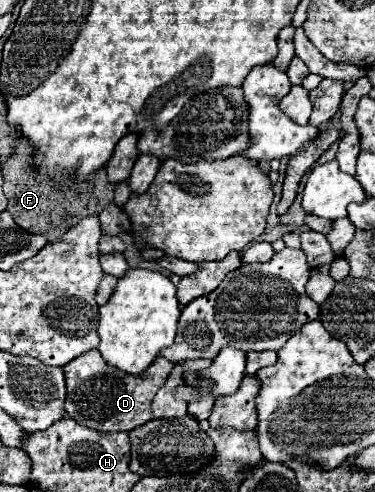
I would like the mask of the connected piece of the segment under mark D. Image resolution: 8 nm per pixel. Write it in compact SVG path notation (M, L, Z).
M89 350L87 354L81 354L81 358L75 358L75 362L69 362L63 368L67 380L65 410L75 422L79 422L85 428L93 428L99 432L133 430L135 426L153 420L151 400L157 394L157 390L167 382L171 370L173 364L167 358L157 356L149 370L145 370L139 376L131 376L109 366L101 358L99 350Z

